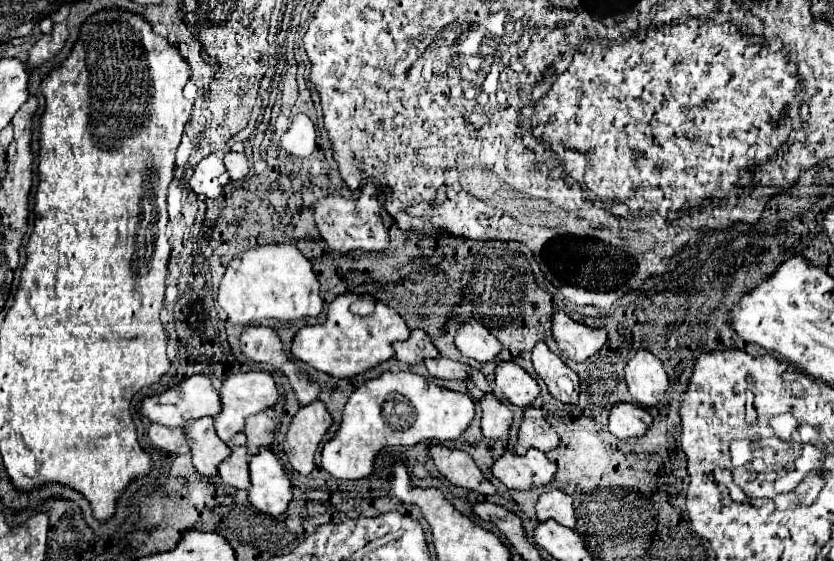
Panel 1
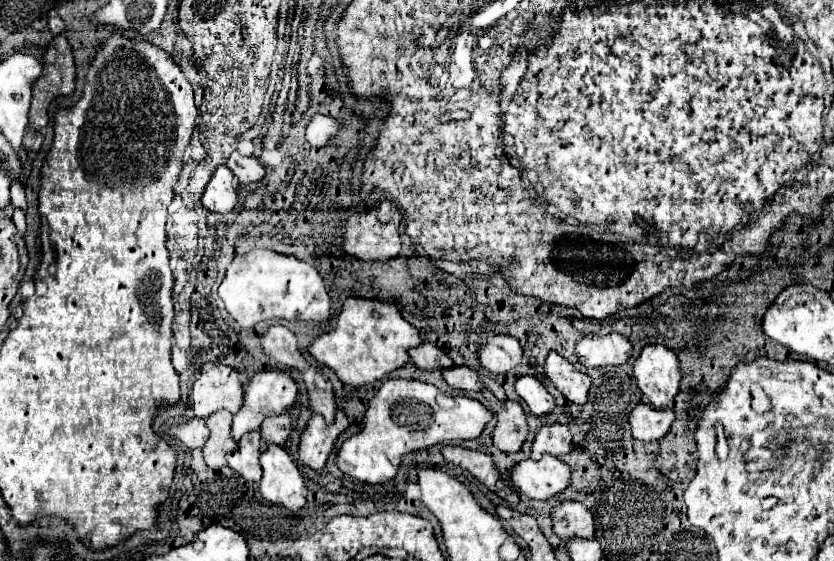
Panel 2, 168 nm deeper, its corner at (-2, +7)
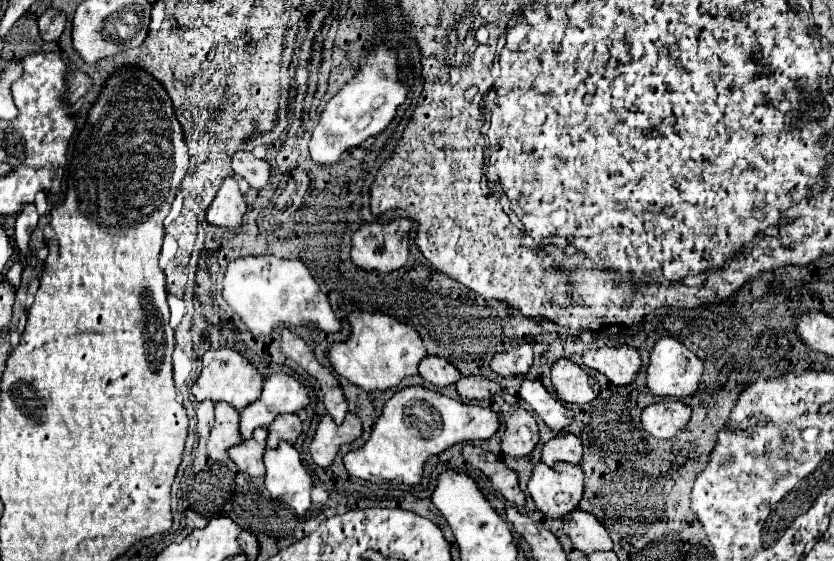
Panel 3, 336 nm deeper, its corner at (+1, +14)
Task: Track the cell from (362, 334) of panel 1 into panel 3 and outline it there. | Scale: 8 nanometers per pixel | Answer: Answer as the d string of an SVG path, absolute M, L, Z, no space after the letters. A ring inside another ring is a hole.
M351 312L349 322L349 340L333 344L327 354L333 370L339 376L347 378L361 390L385 392L389 388L399 386L405 376L417 374L417 366L427 356L427 352L413 326L401 324L399 320L377 312Z

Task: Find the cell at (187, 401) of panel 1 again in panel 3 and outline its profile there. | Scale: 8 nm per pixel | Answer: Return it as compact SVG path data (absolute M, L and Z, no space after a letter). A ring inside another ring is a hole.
M211 350L205 352L201 360L203 360L203 370L197 382L191 386L197 400L209 398L213 402L227 402L237 410L243 410L245 406L259 400L263 390L263 376L245 356L241 356L235 350Z

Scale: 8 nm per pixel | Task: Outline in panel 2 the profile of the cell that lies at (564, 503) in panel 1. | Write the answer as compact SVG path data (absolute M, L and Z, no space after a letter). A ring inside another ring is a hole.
M560 501L552 513L552 529L560 539L594 537L592 513L580 501Z

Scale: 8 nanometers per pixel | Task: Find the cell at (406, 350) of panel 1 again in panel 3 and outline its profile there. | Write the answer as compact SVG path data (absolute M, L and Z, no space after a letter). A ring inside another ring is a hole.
M439 356L423 358L419 364L419 374L435 386L453 386L461 378L459 370L449 360Z

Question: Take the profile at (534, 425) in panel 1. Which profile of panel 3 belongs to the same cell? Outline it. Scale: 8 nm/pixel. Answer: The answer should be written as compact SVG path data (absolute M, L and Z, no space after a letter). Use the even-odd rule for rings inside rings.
M561 432L543 446L541 458L549 468L555 468L559 462L581 464L581 460L583 460L581 440L569 432Z

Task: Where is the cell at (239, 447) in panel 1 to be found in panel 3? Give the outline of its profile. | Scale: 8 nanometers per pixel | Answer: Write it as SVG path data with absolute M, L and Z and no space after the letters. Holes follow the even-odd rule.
M257 428L251 440L245 440L243 444L233 446L227 452L241 472L249 476L263 476L265 474L265 466L263 466L265 446L267 446L267 430Z

